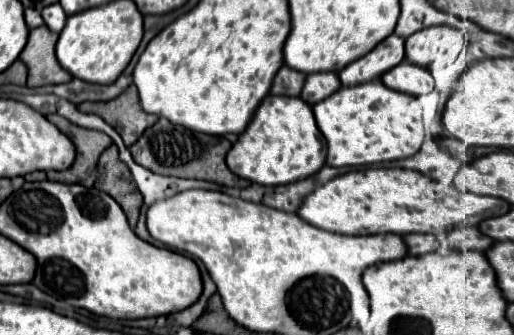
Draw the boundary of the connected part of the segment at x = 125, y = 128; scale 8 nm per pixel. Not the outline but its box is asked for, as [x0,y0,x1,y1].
[79,84,157,146]

